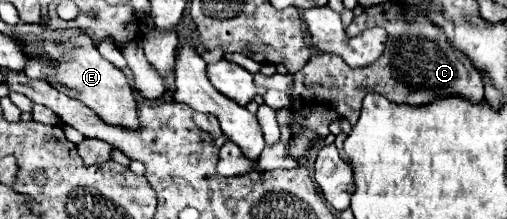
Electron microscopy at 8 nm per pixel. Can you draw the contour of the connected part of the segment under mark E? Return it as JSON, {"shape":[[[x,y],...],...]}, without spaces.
{"shape":[[[78,36],[72,40],[64,40],[64,42],[52,42],[56,52],[54,52],[54,64],[38,64],[38,60],[32,60],[32,64],[28,64],[28,68],[24,68],[24,74],[32,76],[32,78],[48,78],[48,82],[56,82],[56,84],[64,84],[68,88],[74,90],[74,98],[82,100],[88,108],[92,108],[106,124],[118,124],[122,128],[130,128],[130,130],[138,130],[140,128],[140,118],[138,118],[138,102],[134,98],[134,90],[128,84],[126,74],[116,68],[114,64],[110,64],[108,60],[104,60],[96,46],[92,44],[92,40],[88,36]]]}

